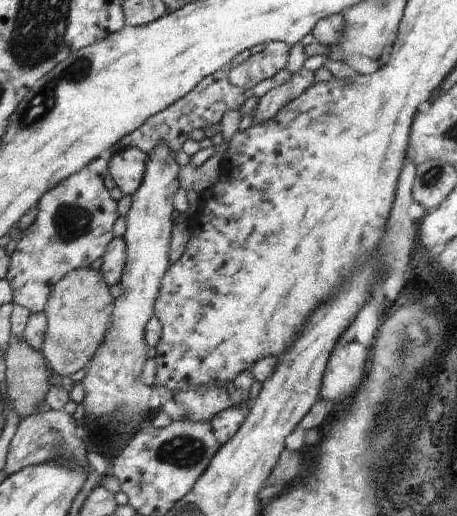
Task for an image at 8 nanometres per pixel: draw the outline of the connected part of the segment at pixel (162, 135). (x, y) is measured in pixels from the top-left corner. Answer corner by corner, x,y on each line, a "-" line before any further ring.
220,69
218,72
204,78
202,82
190,94
184,96
154,116
151,116
144,126
141,126
136,132
132,132
126,138
122,138
114,148
104,151
101,154
102,158
110,160
116,152
124,150
124,148
130,148
130,146
136,146
140,150
144,150
147,155
154,152
156,146
168,146
172,152
178,152
183,150
184,143
189,139
190,132
194,129
202,128
216,128
220,125
222,116
227,111
238,111
242,108
246,99
244,92
246,89
241,89
239,86
234,86
233,82
230,82
228,69

